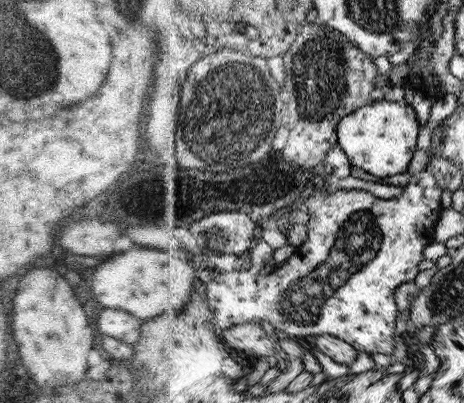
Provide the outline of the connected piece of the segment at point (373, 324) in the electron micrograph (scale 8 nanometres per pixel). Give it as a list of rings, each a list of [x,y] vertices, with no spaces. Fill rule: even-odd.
[[[429,167],[418,173],[413,174],[413,180],[411,183],[405,186],[405,190],[395,196],[395,198],[382,199],[373,195],[371,191],[361,190],[361,189],[339,189],[329,191],[319,191],[315,192],[309,199],[307,199],[306,205],[308,211],[311,214],[311,221],[307,224],[308,239],[302,245],[297,247],[296,254],[292,255],[284,263],[280,264],[277,268],[273,269],[272,272],[266,277],[259,276],[259,270],[254,267],[250,269],[243,270],[242,268],[235,268],[231,272],[222,272],[216,278],[215,277],[205,277],[203,288],[206,291],[209,304],[213,308],[213,314],[215,314],[216,327],[219,331],[229,329],[229,326],[233,325],[243,325],[243,323],[263,323],[263,321],[268,321],[279,331],[286,333],[291,338],[310,343],[312,339],[318,335],[334,335],[344,339],[351,343],[351,345],[356,346],[360,350],[360,355],[351,364],[350,373],[351,374],[362,374],[377,368],[377,363],[373,359],[370,353],[381,353],[391,355],[395,353],[396,341],[395,341],[395,331],[397,331],[397,323],[399,323],[400,315],[400,305],[397,301],[397,289],[407,283],[414,282],[419,273],[419,263],[425,259],[423,257],[423,249],[433,243],[433,233],[435,233],[435,223],[439,219],[439,213],[441,213],[441,189],[437,187],[437,181],[435,181],[435,176],[432,174]]]

